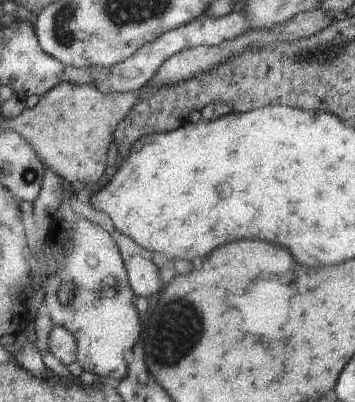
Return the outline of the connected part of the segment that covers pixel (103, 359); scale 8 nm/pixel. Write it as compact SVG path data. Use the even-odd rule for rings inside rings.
M69 202L56 209L50 225L53 231L58 227L61 235L72 233L76 236L76 241L73 242L75 246L69 258L57 260L59 268L57 277L45 279L43 301L50 312L51 322L76 335L78 362L83 370L118 382L125 380L129 376L129 368L123 354L126 351L131 352L133 346L137 344L141 336L141 322L139 312L133 303L136 293L130 284L129 274L117 243L115 244L113 236L101 224L85 220L73 212ZM105 278L114 278L121 285L120 290L116 290L112 298L101 296ZM67 282L75 284L76 293L71 304L61 305L59 288Z

